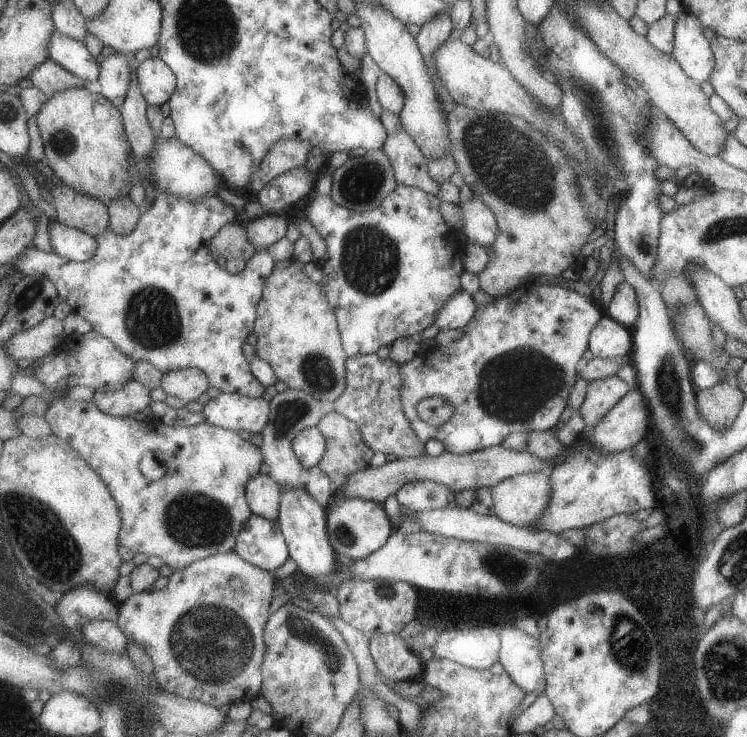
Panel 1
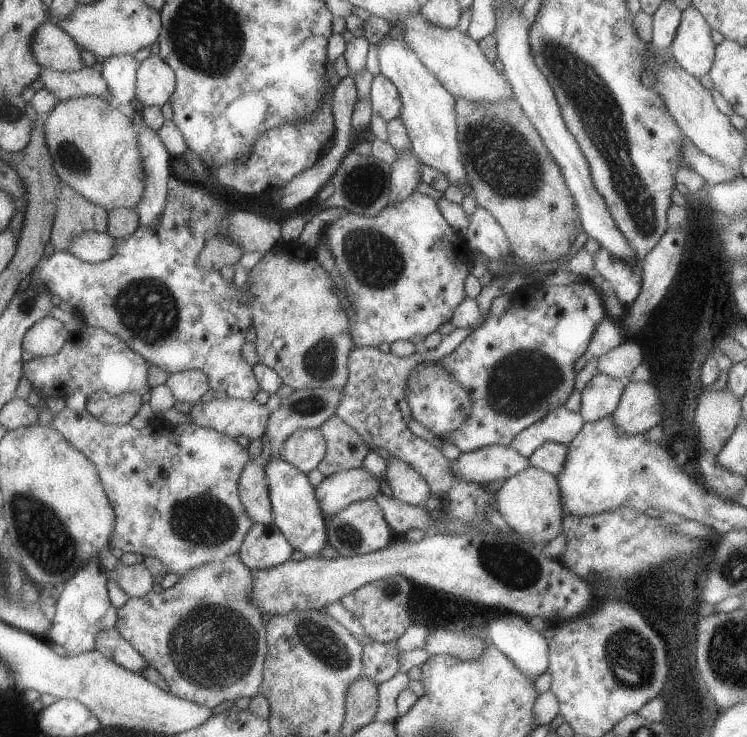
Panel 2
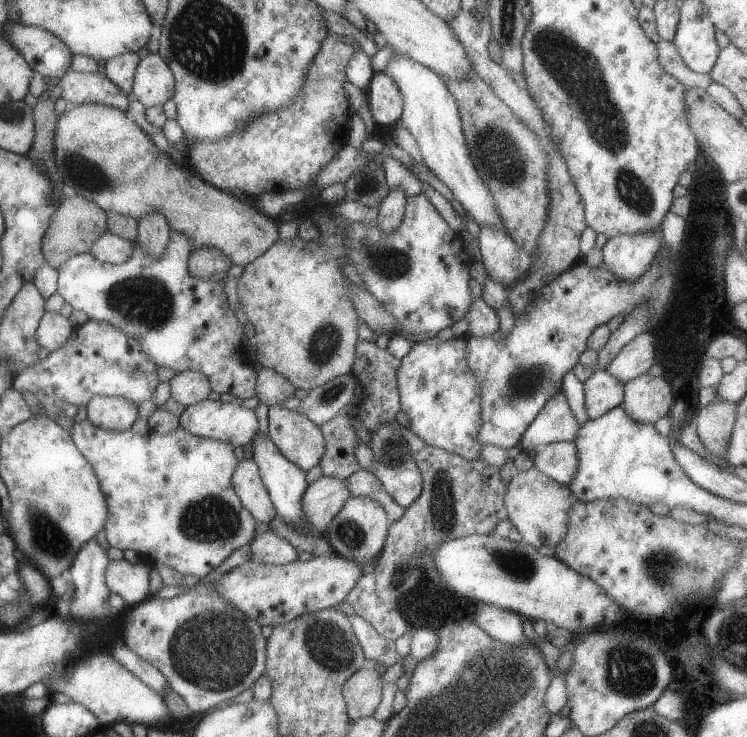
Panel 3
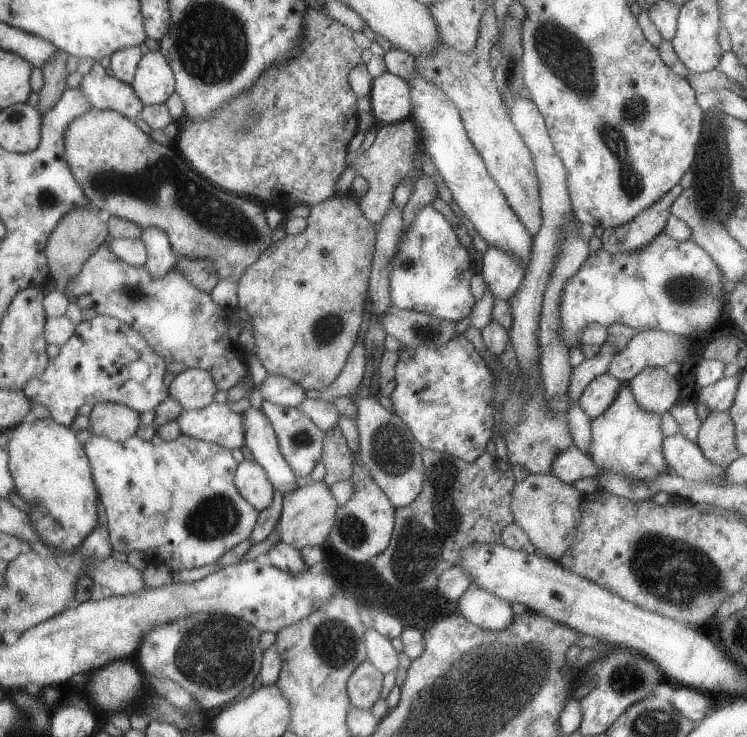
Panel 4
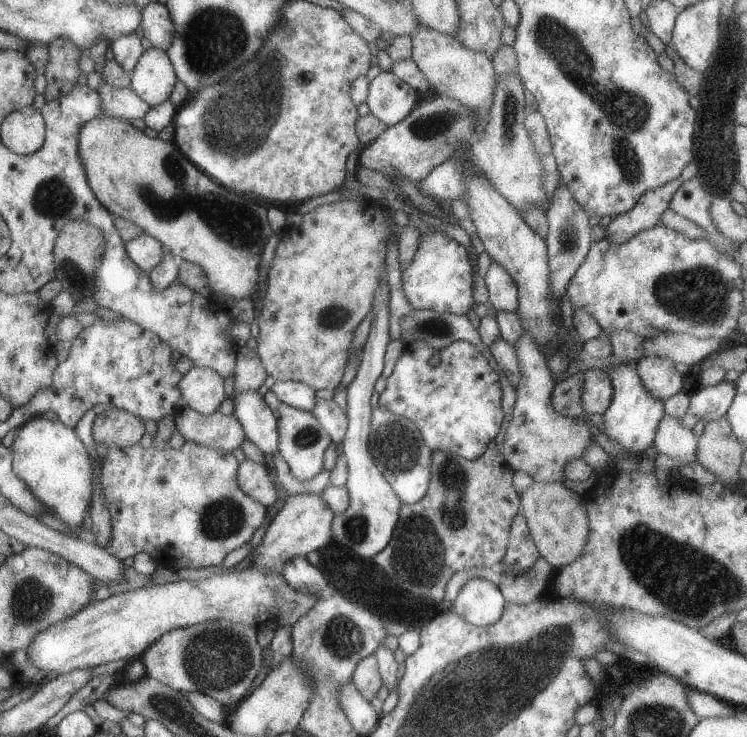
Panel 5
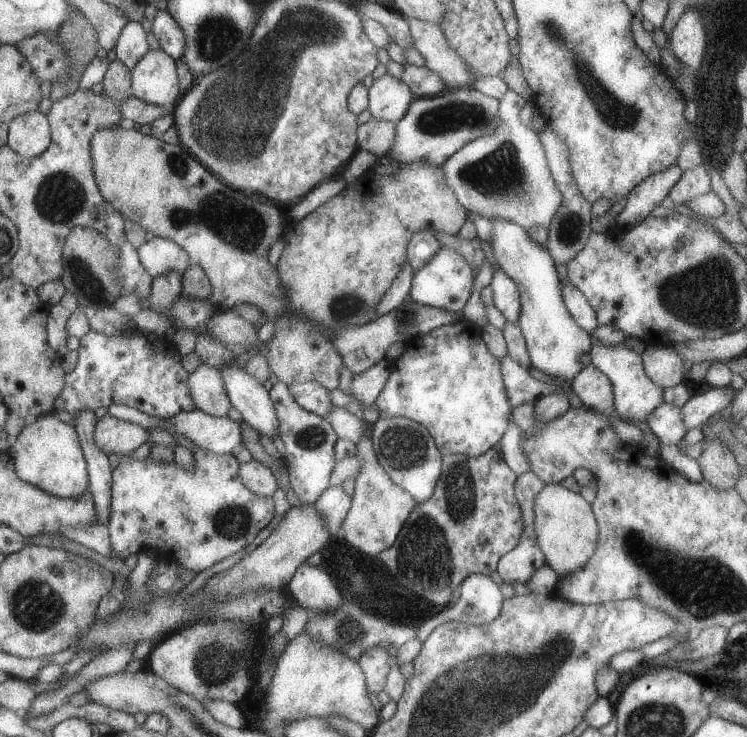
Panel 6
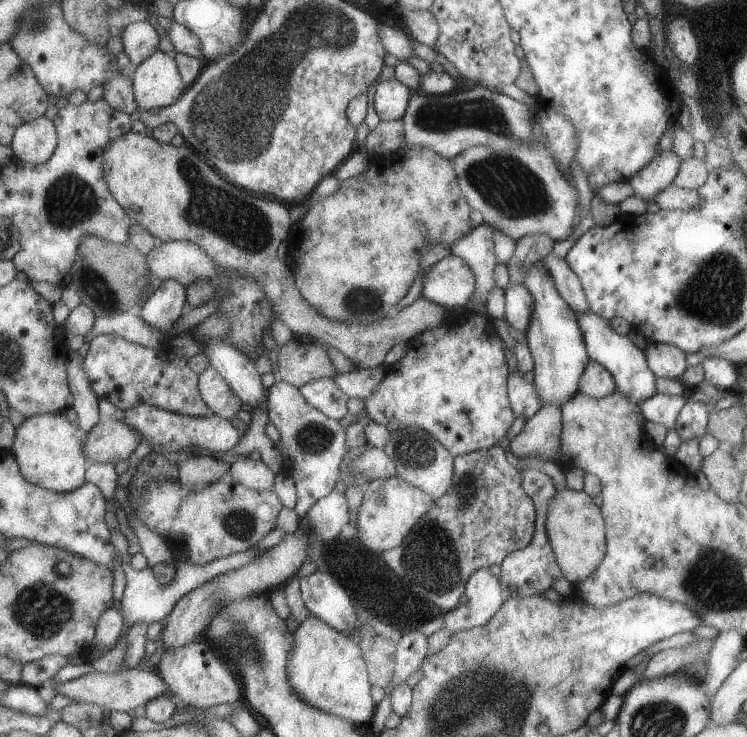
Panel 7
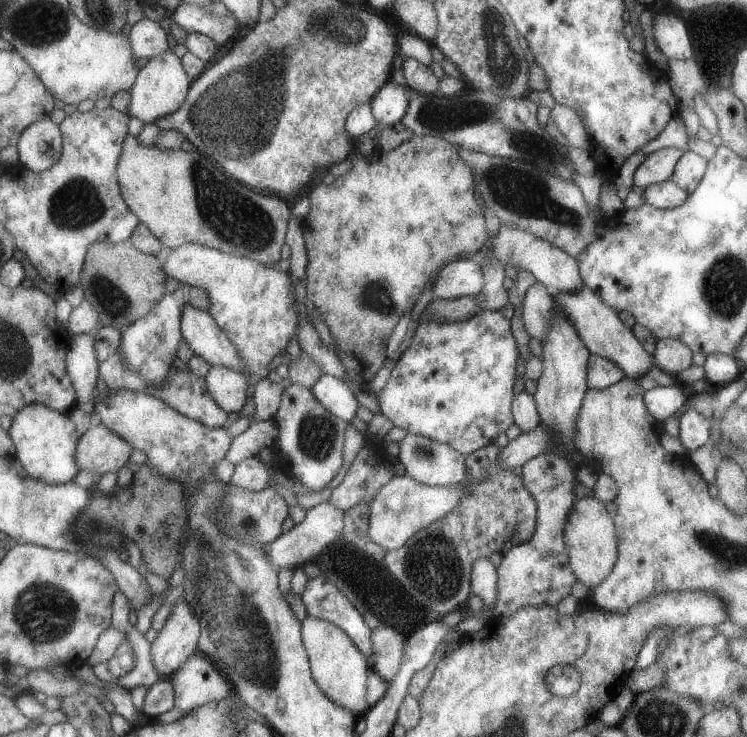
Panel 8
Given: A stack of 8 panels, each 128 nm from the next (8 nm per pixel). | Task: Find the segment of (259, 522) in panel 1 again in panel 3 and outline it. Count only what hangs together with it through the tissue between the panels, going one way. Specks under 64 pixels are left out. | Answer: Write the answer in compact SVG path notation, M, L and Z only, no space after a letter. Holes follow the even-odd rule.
M273 530L259 534L251 546L251 559L273 565L287 565L299 560L299 553L290 542L278 537Z

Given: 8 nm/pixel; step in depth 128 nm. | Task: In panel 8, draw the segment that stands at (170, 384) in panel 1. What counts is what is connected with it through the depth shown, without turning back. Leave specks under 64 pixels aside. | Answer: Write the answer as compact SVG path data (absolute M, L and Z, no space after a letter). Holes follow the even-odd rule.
M211 366L205 381L212 398L228 414L240 411L247 401L250 382L238 369Z

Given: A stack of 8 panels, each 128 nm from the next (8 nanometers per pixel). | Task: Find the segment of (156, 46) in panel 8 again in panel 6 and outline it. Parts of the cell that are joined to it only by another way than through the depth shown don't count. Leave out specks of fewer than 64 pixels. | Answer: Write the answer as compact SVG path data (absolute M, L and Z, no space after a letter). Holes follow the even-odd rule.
M128 21L118 37L115 46L117 58L129 69L133 69L150 50L146 34L147 32L142 27L142 23Z

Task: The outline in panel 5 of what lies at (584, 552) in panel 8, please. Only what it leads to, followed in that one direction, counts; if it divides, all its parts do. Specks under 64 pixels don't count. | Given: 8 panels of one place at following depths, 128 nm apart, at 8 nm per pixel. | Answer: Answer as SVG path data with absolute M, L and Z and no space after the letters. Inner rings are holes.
M534 482L523 490L520 498L534 542L552 568L571 564L584 552L589 537L589 518L581 495L566 488L564 483Z

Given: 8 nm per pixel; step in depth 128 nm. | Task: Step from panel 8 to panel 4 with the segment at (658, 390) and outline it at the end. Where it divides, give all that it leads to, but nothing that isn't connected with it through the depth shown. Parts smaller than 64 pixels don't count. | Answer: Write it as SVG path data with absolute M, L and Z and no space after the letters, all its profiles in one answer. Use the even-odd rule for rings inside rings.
M676 433L675 435L664 437L662 441L662 450L667 466L682 478L696 482L710 481L715 485L728 484L724 480L724 473L726 469L717 467L713 464L713 462L710 462L710 460L703 455L698 443L687 439L682 433Z

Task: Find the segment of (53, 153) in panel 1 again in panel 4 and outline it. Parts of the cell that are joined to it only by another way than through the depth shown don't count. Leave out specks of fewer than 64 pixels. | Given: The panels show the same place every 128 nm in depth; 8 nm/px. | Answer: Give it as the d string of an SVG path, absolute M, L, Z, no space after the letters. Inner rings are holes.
M92 107L87 113L75 118L65 132L65 159L68 161L69 169L72 171L73 177L83 188L85 197L90 204L95 205L104 216L114 215L121 219L132 221L134 224L141 226L143 229L154 227L162 231L168 236L171 247L176 254L182 257L203 260L209 263L220 279L233 279L236 284L244 276L247 268L258 262L260 255L272 244L271 236L273 229L267 223L265 208L251 202L242 195L229 193L228 191L216 188L210 181L201 177L194 169L191 168L189 162L175 149L173 144L163 144L154 141L148 133L144 133L135 124L135 120L131 120L116 111L103 111Z

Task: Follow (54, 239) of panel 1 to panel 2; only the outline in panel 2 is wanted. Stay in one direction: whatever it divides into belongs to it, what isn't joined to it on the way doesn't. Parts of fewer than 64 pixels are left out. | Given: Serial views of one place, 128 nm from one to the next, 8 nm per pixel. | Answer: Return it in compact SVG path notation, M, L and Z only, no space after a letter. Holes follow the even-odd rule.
M82 233L74 238L68 246L68 252L80 258L80 260L97 263L113 257L115 238L106 233Z

